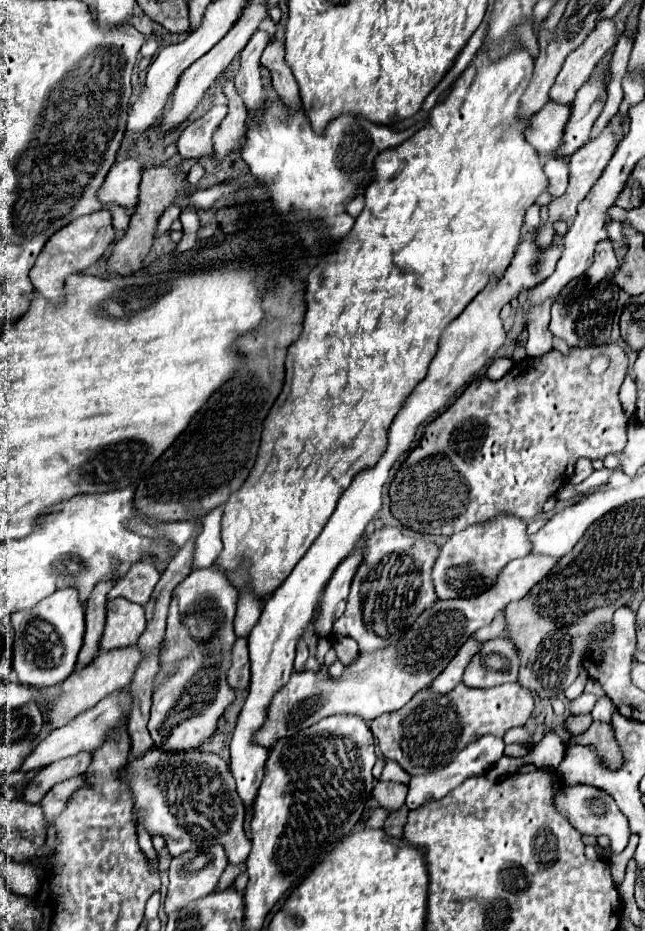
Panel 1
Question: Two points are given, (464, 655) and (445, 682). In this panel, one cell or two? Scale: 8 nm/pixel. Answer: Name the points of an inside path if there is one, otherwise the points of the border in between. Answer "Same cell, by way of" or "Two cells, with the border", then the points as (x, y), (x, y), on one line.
Same cell, by way of (452, 668)

